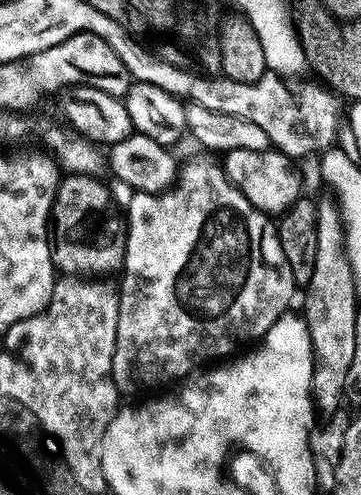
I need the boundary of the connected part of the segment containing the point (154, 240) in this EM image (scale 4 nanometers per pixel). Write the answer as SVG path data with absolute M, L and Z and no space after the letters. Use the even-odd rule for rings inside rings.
M215 156L192 157L188 162L181 164L178 176L174 184L161 193L131 194L128 201L128 213L126 212L126 244L124 247L124 267L119 278L118 296L120 298L120 310L118 311L118 335L114 347L114 359L112 360L112 378L121 394L136 393L139 389L152 389L155 385L168 385L179 382L181 379L197 372L205 363L215 362L217 359L228 359L237 352L239 345L247 341L259 342L274 327L278 318L289 312L292 296L298 292L298 286L294 275L290 271L290 263L286 263L286 255L282 251L282 243L278 232L278 225L269 214L261 209L255 209L242 195L239 187L232 184L224 166Z

